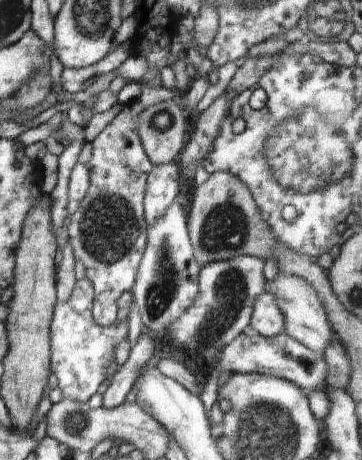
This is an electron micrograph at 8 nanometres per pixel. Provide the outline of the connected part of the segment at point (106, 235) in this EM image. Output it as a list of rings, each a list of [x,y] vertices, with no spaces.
[[[139,99],[124,104],[125,108],[100,132],[92,142],[93,152],[85,166],[90,170],[90,189],[78,211],[72,215],[68,226],[67,240],[70,242],[75,258],[86,266],[87,278],[92,282],[95,298],[92,315],[98,327],[110,327],[119,318],[120,300],[129,296],[134,287],[140,262],[142,261],[148,235],[144,219],[144,198],[147,179],[153,170],[139,135],[136,118],[145,110]]]

